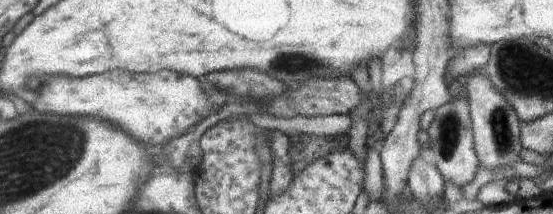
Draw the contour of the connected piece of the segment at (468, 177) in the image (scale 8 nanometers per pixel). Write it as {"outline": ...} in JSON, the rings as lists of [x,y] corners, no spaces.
{"outline":[[[463,93],[449,105],[440,106],[433,110],[433,121],[426,130],[429,135],[429,157],[437,167],[445,181],[463,188],[469,184],[478,173],[478,158],[474,149],[474,140],[470,119],[470,110]]]}

